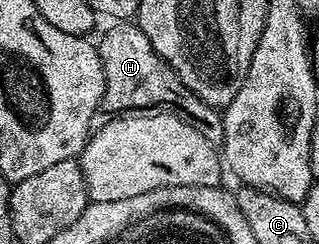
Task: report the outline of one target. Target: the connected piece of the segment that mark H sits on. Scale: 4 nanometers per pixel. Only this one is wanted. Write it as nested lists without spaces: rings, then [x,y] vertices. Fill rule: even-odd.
[[[116,23],[113,25],[116,26],[106,30],[104,38],[98,41],[100,62],[104,72],[104,94],[100,100],[100,109],[108,112],[108,115],[119,115],[125,111],[152,111],[157,107],[163,107],[167,112],[174,113],[186,123],[190,123],[190,127],[194,127],[194,131],[199,131],[209,143],[219,146],[224,140],[224,118],[221,110],[202,103],[202,99],[198,99],[198,95],[194,95],[194,91],[190,91],[190,87],[186,87],[182,79],[178,79],[178,75],[162,60],[158,51],[154,51],[150,39],[146,39],[139,24]]]

